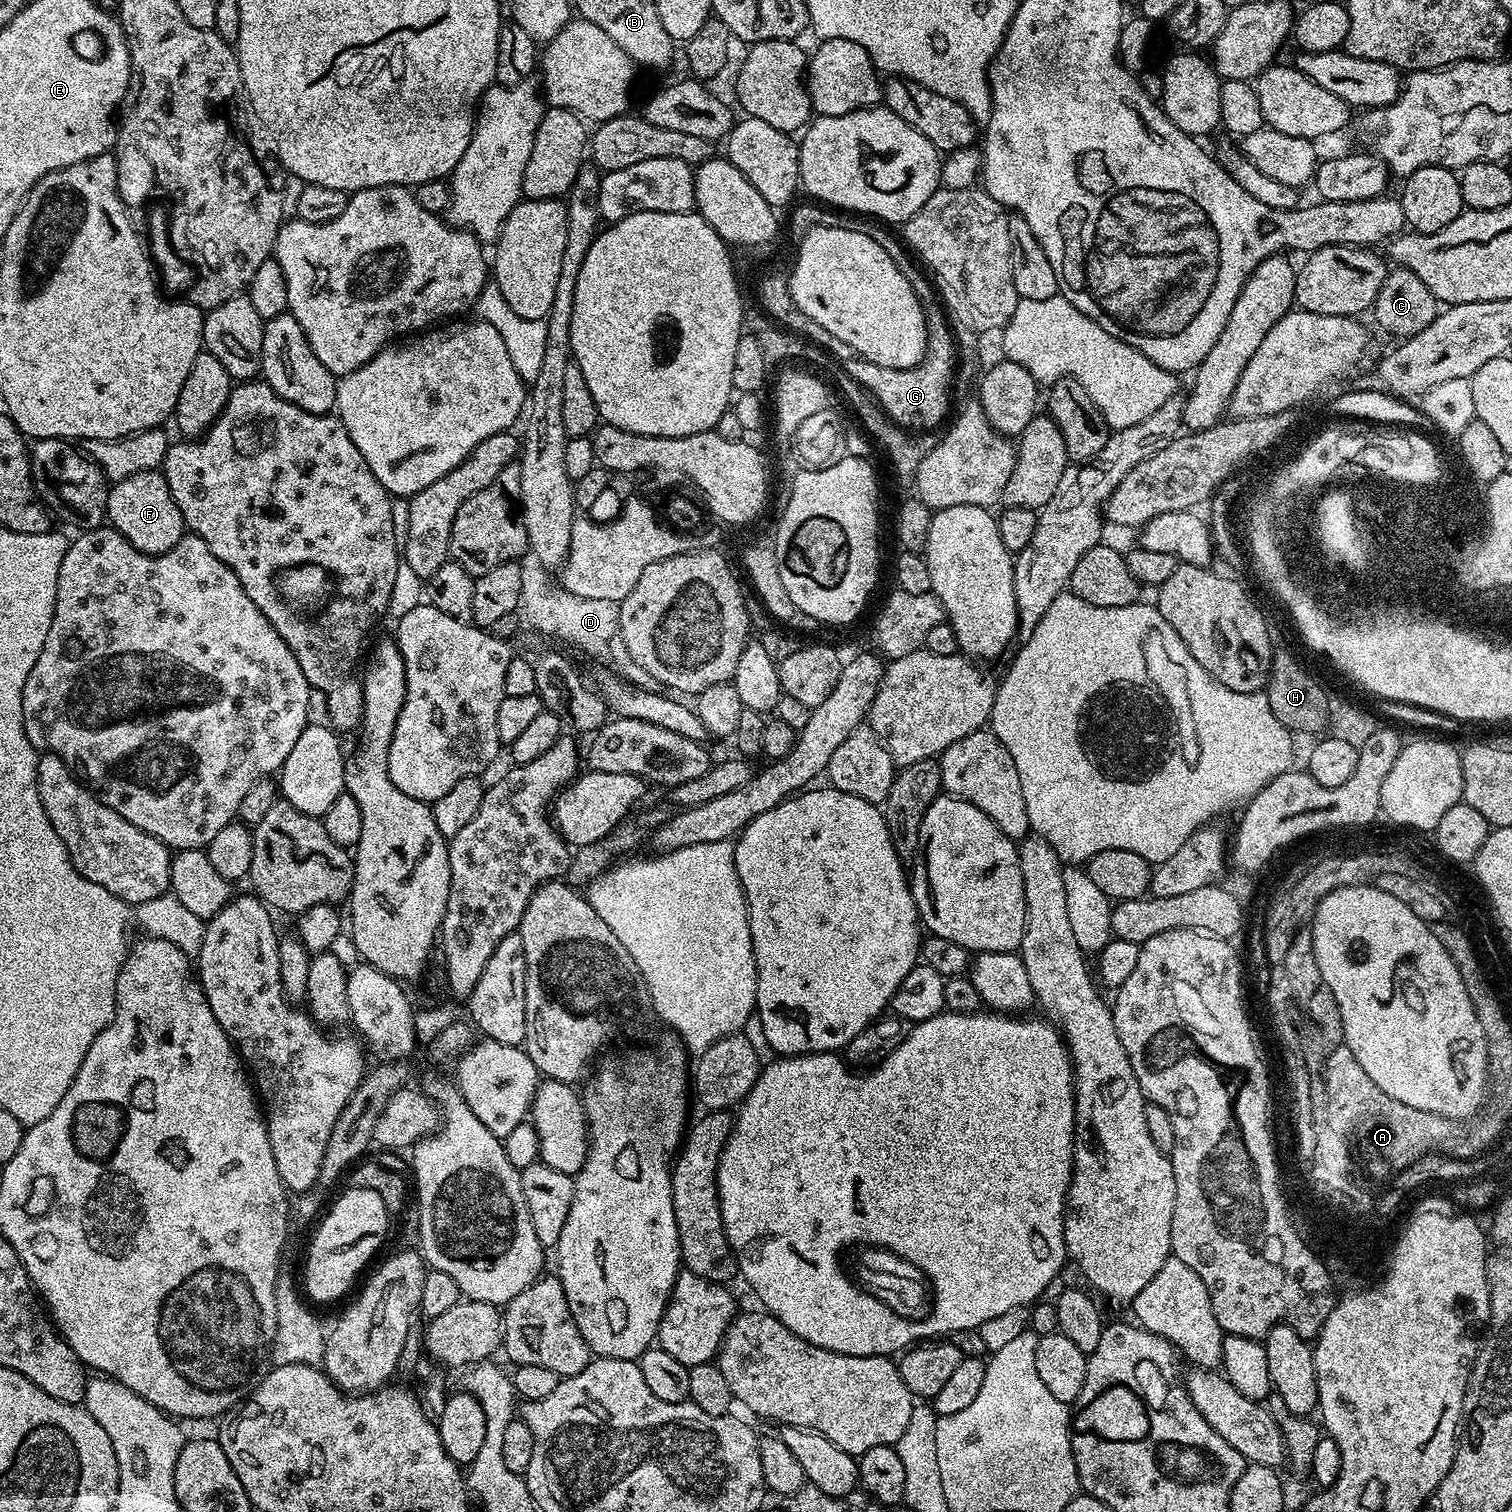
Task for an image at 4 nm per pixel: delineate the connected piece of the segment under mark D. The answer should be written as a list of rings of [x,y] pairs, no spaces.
[[[531,550],[519,560],[521,593],[519,613],[523,621],[546,636],[557,636],[580,648],[596,650],[615,641],[620,627],[619,603],[610,599],[586,599],[572,595],[563,588],[554,588],[548,582],[548,569],[542,566],[538,554]]]

